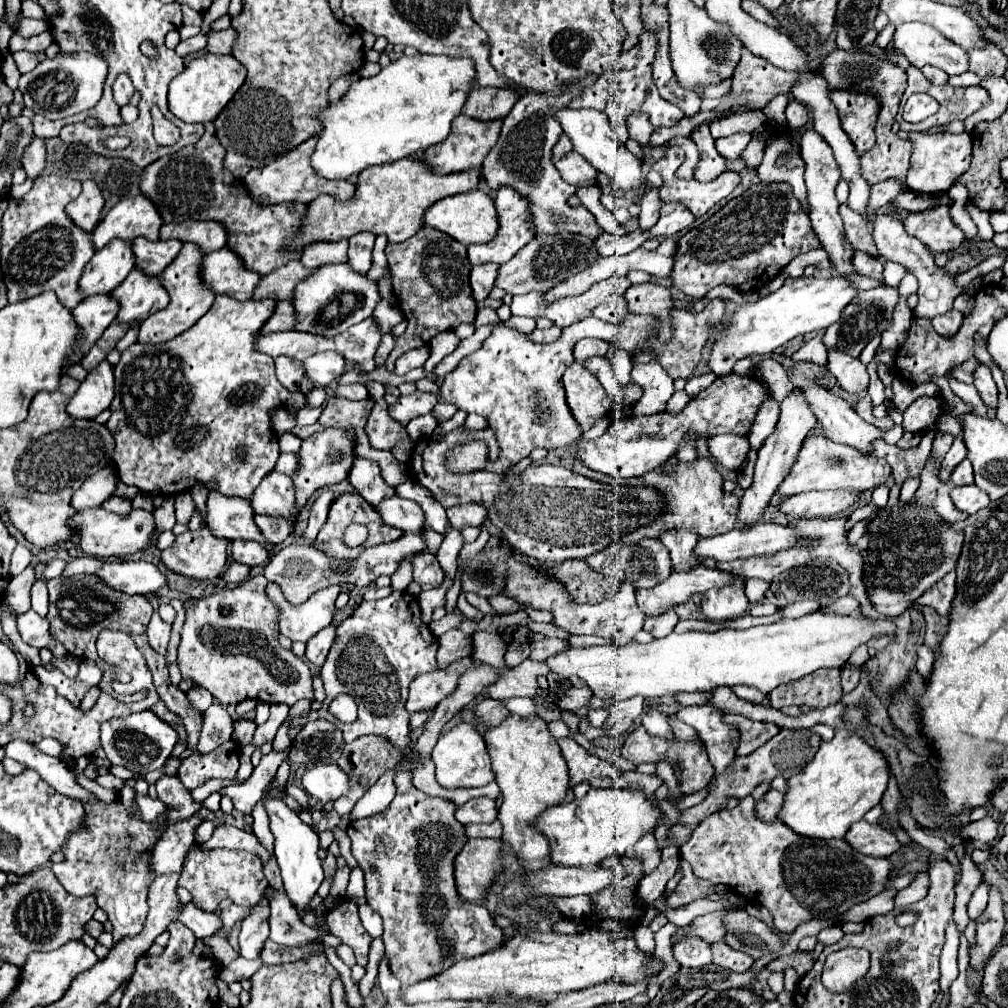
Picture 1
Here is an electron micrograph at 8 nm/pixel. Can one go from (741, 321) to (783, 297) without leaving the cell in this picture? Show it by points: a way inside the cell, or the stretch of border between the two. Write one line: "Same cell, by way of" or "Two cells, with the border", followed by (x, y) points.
Same cell, by way of (761, 308)

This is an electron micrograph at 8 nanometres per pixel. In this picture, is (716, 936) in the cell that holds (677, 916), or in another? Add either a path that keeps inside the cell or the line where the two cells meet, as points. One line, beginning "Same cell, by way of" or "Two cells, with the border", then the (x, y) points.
Two cells, with the border (690, 926), (692, 926), (694, 920), (696, 920), (696, 918), (699, 918), (700, 916), (723, 909), (734, 910)

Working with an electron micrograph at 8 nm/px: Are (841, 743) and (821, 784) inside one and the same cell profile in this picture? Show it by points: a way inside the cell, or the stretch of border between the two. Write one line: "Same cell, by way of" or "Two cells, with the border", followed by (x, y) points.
Same cell, by way of (830, 764)

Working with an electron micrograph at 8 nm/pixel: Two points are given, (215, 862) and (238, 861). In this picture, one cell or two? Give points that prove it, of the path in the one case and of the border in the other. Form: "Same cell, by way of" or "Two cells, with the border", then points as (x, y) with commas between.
Same cell, by way of (215, 858)

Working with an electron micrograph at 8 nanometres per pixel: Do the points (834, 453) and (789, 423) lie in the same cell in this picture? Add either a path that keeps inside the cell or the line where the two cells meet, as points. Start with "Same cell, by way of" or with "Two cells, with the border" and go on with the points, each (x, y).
Two cells, with the border (777, 492), (786, 476), (790, 474), (795, 457), (798, 457), (804, 440), (811, 434)

